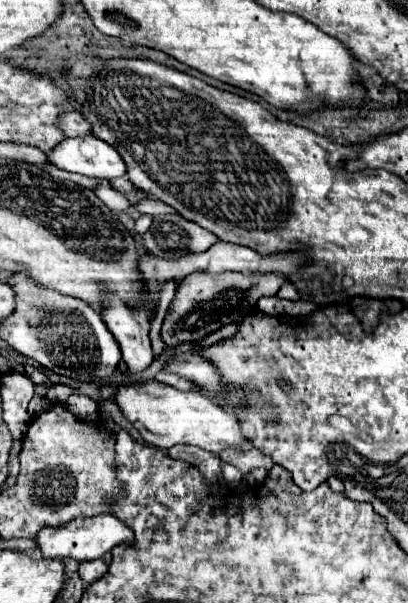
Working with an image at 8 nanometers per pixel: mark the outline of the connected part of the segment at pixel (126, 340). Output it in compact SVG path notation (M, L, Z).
M110 301L110 305L102 309L102 317L122 349L122 359L128 365L128 373L136 377L148 369L154 361L148 339L150 321L154 317L146 317L146 313L138 313L138 309L122 305L122 301Z

